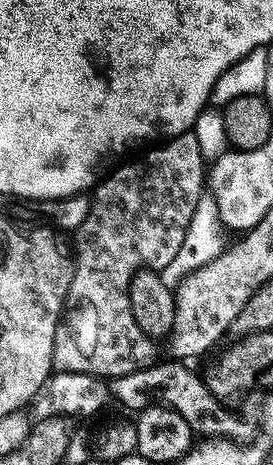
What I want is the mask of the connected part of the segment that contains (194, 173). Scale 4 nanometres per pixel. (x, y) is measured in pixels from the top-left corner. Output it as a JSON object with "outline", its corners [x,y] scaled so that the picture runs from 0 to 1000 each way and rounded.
{"outline":[[[703,280],[634,292],[579,316],[590,318],[538,331],[531,355],[462,353],[440,361],[421,359],[377,381],[341,406],[315,473],[275,492],[278,508],[264,512],[275,544],[264,622],[271,703],[231,703],[198,729],[194,778],[198,791],[216,800],[322,802],[414,817],[491,802],[502,796],[491,774],[557,774],[568,763],[568,738],[527,723],[480,675],[480,602],[520,574],[590,585],[645,555],[755,396],[755,338]]]}

